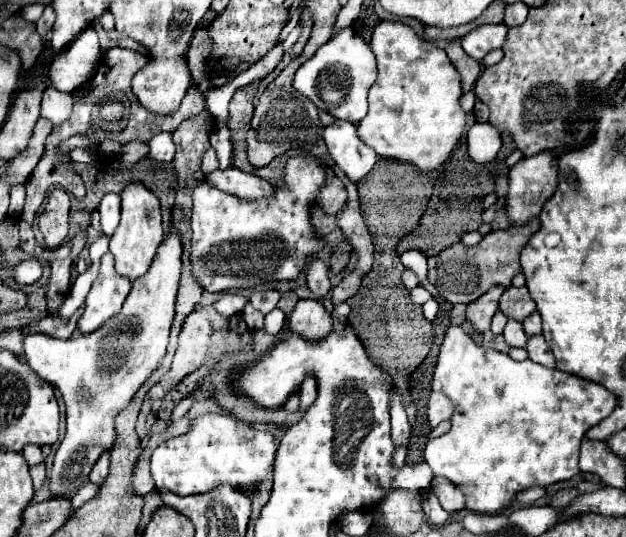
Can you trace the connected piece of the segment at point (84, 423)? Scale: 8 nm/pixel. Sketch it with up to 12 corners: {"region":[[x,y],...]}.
{"region":[[162,241],[122,311],[74,339],[28,335],[62,393],[52,495],[76,491],[168,347],[182,243]]}

